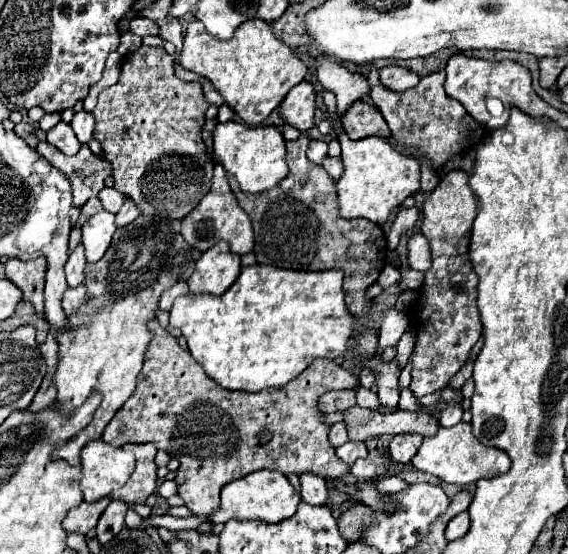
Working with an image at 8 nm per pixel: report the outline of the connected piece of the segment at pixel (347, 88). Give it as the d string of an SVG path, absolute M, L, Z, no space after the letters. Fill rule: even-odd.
M329 57L317 59L317 79L319 83L333 91L337 97L337 115L343 115L353 101L365 97L369 93L369 85L365 77L351 75L345 67L335 63Z

